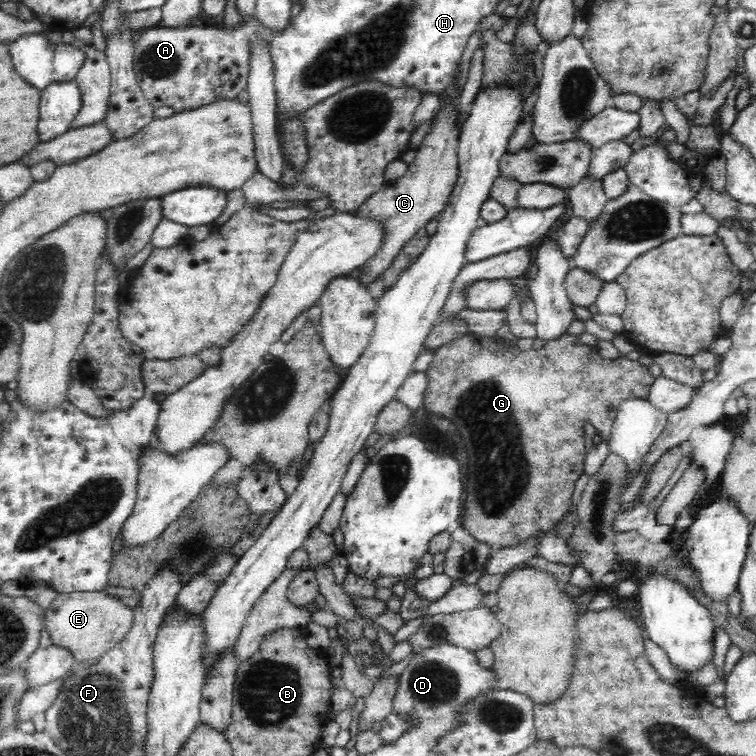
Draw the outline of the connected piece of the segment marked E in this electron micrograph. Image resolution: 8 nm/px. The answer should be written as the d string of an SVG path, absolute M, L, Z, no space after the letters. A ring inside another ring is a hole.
M105 591L59 593L44 611L44 626L51 641L72 653L75 662L95 662L113 649L133 625L133 609Z

